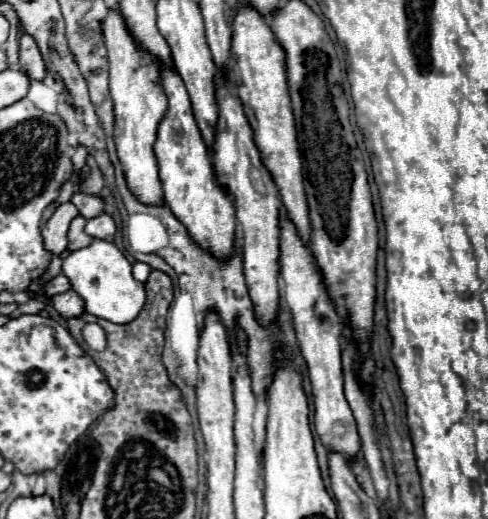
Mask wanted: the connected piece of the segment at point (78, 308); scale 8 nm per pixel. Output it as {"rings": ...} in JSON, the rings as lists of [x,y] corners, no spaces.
{"rings":[[[67,290],[63,294],[57,294],[51,298],[55,310],[63,316],[63,318],[75,318],[75,316],[81,316],[85,310],[83,310],[83,300],[73,292],[73,290]]]}

